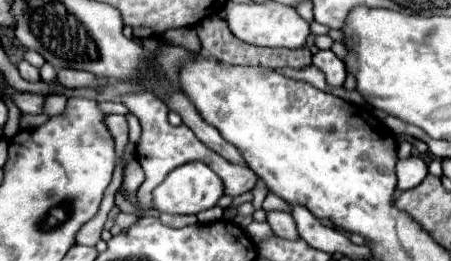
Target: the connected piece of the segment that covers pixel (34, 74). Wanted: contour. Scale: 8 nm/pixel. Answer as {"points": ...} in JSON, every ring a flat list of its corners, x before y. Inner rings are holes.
{"points":[[21,60,21,62,17,64,17,68,19,68,21,78,25,78,25,80,29,80,29,82,39,82,39,80,41,80,41,78,39,78,39,70,37,70,35,66,31,66,27,60]]}

